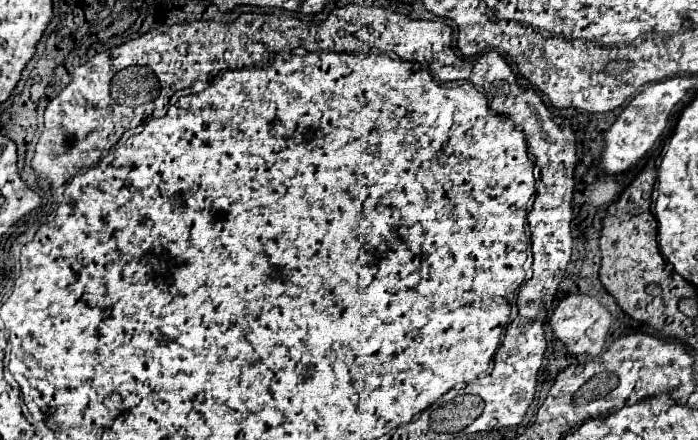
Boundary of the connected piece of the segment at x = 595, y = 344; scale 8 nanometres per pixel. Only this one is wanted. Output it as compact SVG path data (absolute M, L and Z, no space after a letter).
M570 295L562 299L550 317L550 327L554 335L566 345L568 353L590 355L590 357L596 357L602 353L610 323L612 323L610 311L602 307L594 297L588 297L588 295Z

